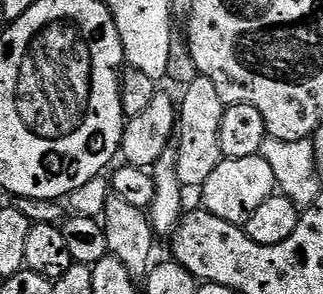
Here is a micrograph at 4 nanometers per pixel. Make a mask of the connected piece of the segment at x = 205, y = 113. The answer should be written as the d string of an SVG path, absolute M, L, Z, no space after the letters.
M197 75L185 87L181 99L177 103L177 127L175 130L175 146L177 149L177 172L182 188L199 189L215 173L222 161L219 149L219 124L223 122L223 113L227 104L215 93L211 81L207 77Z

